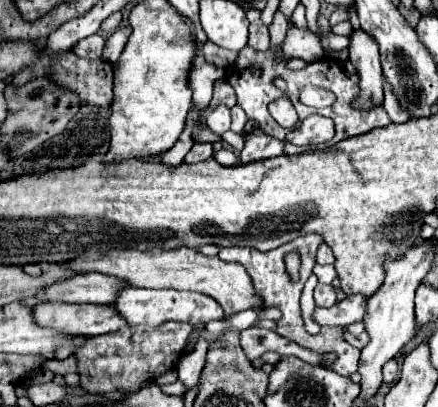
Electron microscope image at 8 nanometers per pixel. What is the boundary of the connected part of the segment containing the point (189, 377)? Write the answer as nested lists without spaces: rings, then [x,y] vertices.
[[[202,341],[202,345],[198,345],[198,349],[194,349],[194,353],[182,357],[182,361],[176,365],[178,379],[184,383],[186,391],[196,387],[198,381],[200,381],[200,371],[202,371],[202,365],[204,365],[206,349],[208,349],[208,345]]]

